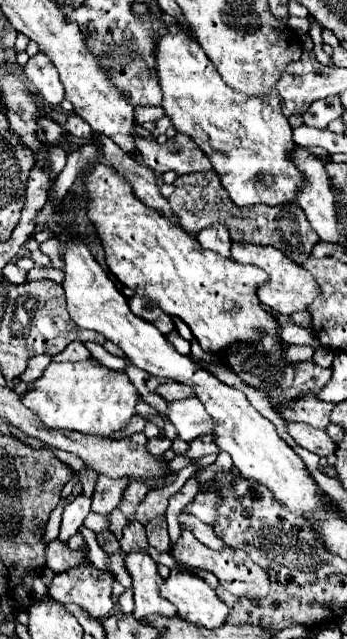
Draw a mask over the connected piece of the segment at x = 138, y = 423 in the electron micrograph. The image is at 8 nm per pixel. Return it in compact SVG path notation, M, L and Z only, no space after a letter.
M135 415L135 417L131 417L131 421L129 421L121 431L113 433L111 437L113 437L113 439L125 439L125 437L129 437L129 435L133 435L133 433L141 433L143 427L145 427L145 419L143 419L141 415Z

